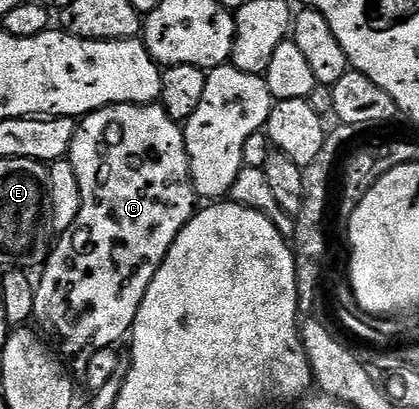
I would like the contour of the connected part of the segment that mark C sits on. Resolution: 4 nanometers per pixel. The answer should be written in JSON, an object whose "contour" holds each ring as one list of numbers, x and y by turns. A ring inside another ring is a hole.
{"contour":[[122,102,119,106,105,106,102,110,93,110,77,123,74,139,70,145,68,160,76,172,76,180,80,180,82,203,80,204,78,218,74,221,72,229,69,232,63,233,59,237,62,238,59,242,57,239,56,245,51,249,44,263,44,269,41,271,41,273,43,272,42,283,39,281,36,286,34,318,36,322,42,325,43,331,41,330,41,333,67,359,82,357,82,359,85,359,87,356,100,352,104,348,118,344,118,341,122,337,125,339,131,333,134,321,136,320,136,312,148,292,148,284,152,284,152,280,156,276,160,264,168,256,176,236,190,223,191,218,194,217,200,199,194,192,194,181,190,175,190,157,186,151,186,136,183,127,179,123,173,122,167,116,166,110,160,104,133,106,132,104,124,104]]}

